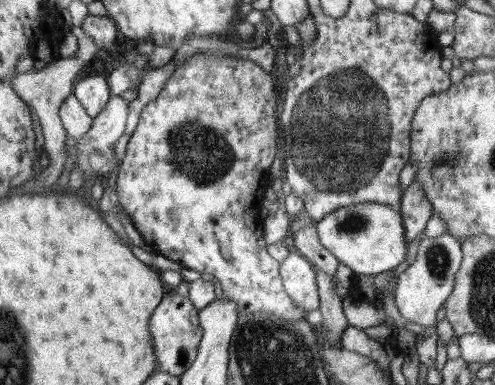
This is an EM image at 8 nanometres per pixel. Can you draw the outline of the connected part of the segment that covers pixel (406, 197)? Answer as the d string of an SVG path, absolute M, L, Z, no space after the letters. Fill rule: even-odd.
M414 180L406 192L400 198L400 218L402 218L402 228L404 228L404 236L406 236L406 244L410 244L416 236L422 234L422 230L426 230L426 222L432 216L432 208L430 202L424 196L422 186L418 184L418 180Z

